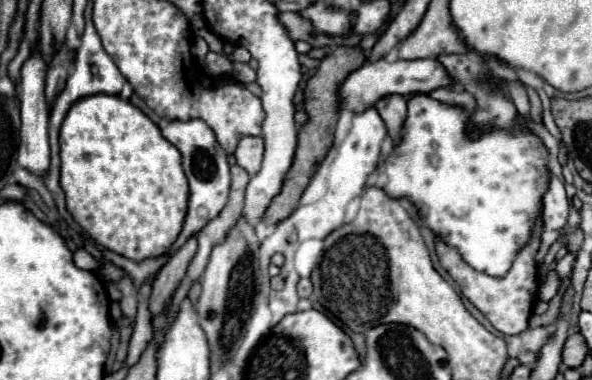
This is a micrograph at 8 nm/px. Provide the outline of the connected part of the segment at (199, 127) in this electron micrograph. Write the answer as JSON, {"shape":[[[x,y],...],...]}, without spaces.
{"shape":[[[189,119],[189,121],[169,121],[163,129],[161,129],[163,137],[173,143],[181,157],[183,157],[183,171],[187,175],[189,181],[189,205],[187,205],[187,217],[185,217],[185,225],[183,231],[179,233],[177,241],[169,247],[167,255],[175,253],[187,239],[189,233],[197,233],[199,229],[203,229],[211,219],[215,219],[221,209],[225,207],[227,199],[229,199],[229,163],[227,163],[227,153],[221,149],[221,145],[215,139],[213,129],[203,121],[203,119]]]}

